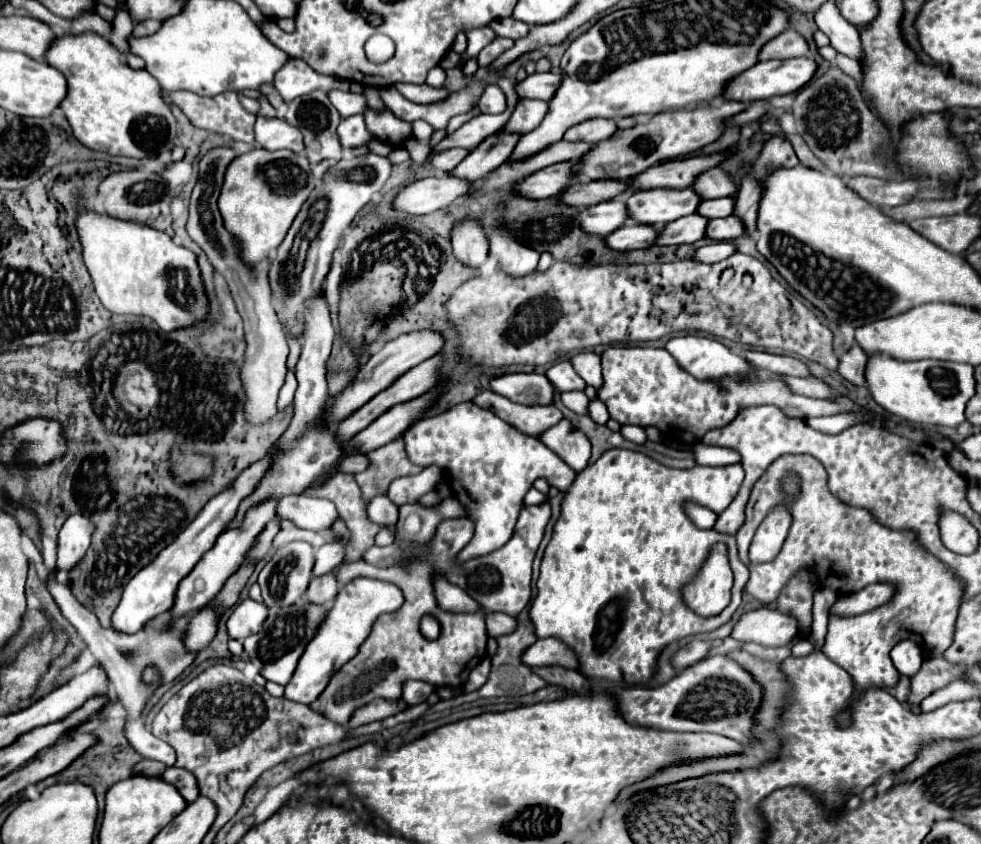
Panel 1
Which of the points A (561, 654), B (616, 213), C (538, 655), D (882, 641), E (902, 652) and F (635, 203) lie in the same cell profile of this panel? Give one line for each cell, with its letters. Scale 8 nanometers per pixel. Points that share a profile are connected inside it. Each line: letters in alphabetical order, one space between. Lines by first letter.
A C
B
D
E
F

